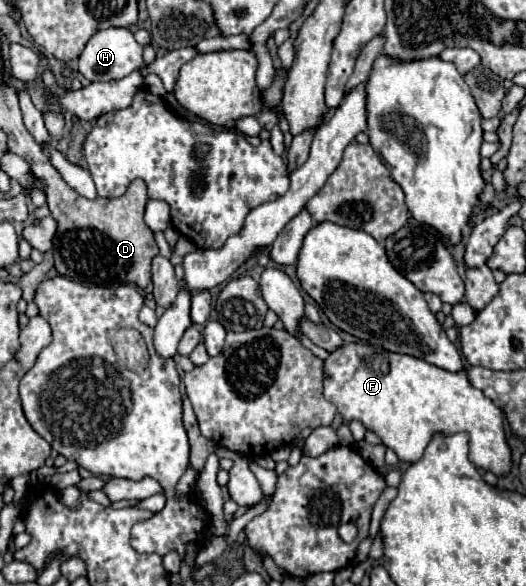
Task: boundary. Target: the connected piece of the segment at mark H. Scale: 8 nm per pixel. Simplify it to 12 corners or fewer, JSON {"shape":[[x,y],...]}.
{"shape":[[129,28],[89,38],[79,72],[117,80],[143,66],[143,46]]}

